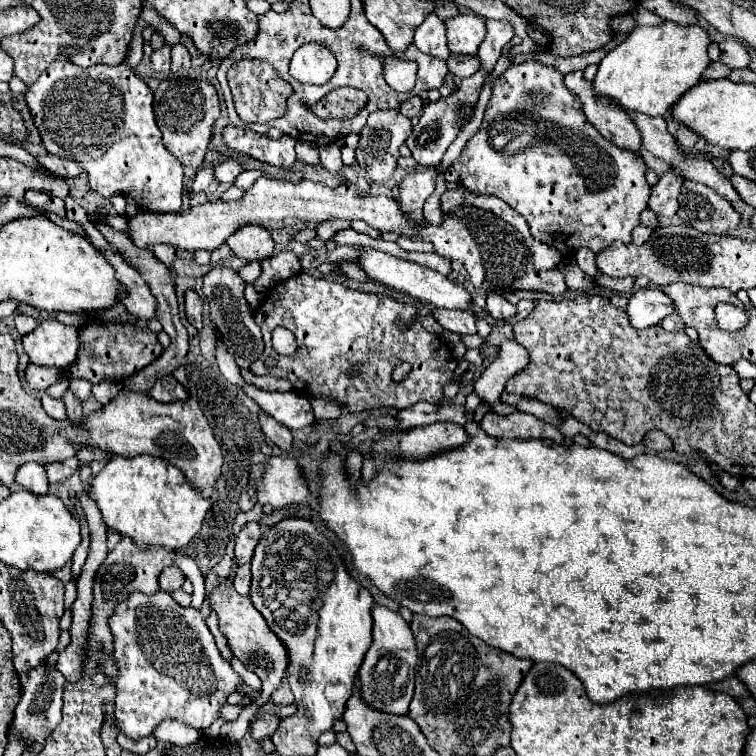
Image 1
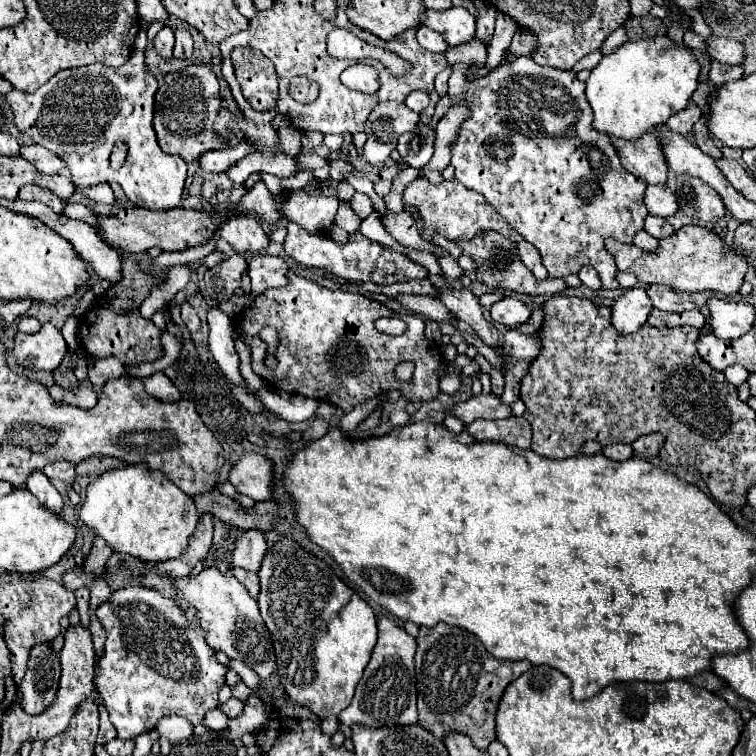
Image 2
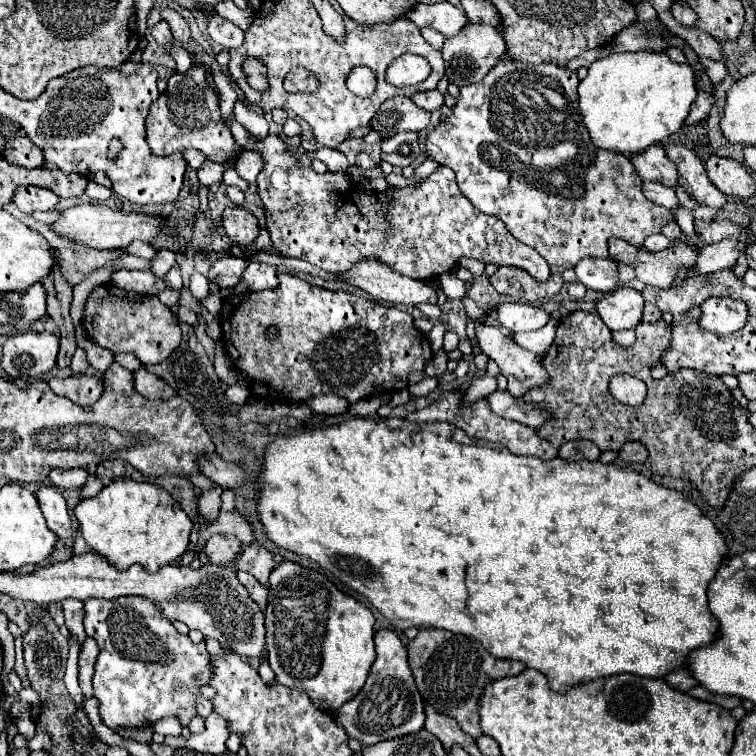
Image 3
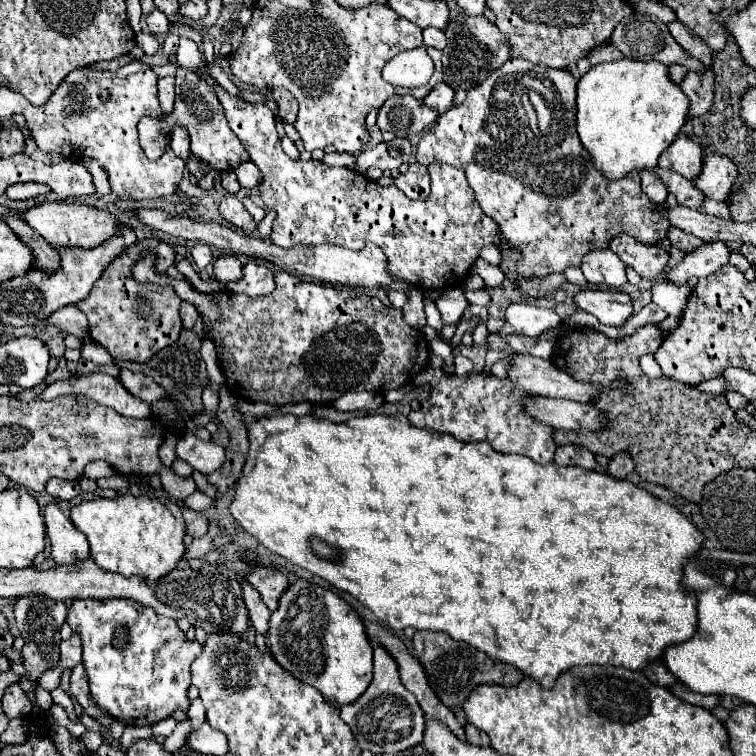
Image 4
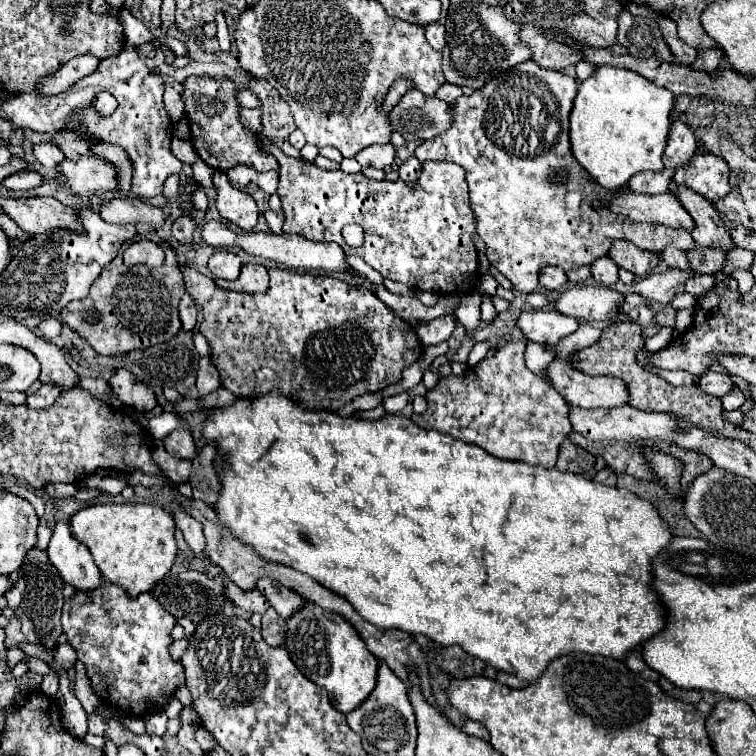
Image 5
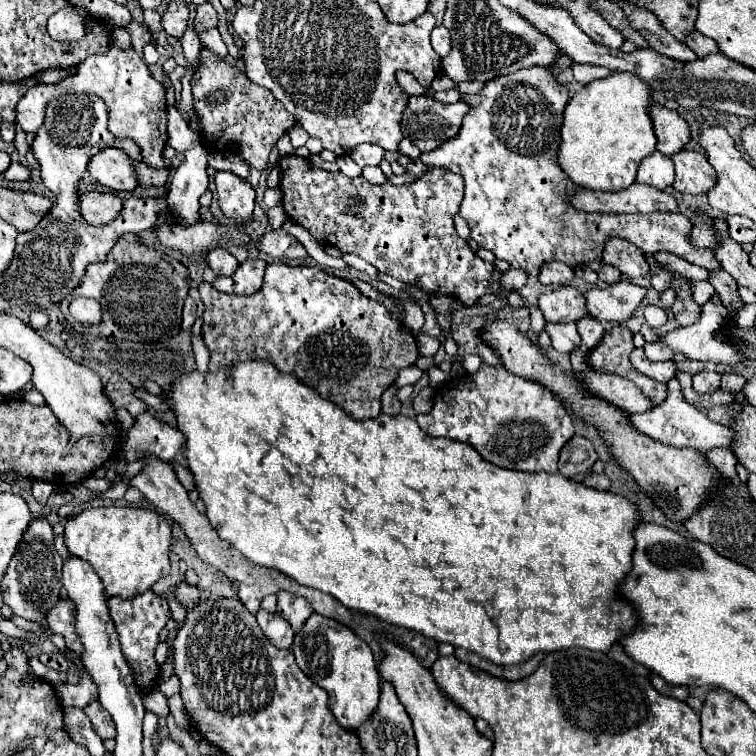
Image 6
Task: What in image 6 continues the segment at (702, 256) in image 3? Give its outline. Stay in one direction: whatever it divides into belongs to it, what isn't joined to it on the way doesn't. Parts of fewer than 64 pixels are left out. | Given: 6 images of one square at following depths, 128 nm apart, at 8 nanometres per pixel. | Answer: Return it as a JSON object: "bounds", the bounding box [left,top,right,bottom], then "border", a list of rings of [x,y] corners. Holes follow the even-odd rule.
{"bounds":[586,282,648,322],"border":[[[616,282],[604,290],[592,288],[586,292],[588,312],[592,318],[608,322],[624,322],[634,314],[638,304],[646,298],[648,286],[632,282]]]}

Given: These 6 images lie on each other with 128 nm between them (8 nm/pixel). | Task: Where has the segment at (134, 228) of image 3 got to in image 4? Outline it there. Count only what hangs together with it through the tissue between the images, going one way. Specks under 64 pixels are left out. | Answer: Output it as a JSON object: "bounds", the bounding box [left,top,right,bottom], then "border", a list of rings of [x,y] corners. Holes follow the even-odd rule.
{"bounds":[24,202,120,248],"border":[[[44,202],[28,212],[24,212],[24,222],[28,222],[38,234],[42,234],[50,244],[64,248],[96,248],[104,240],[112,238],[112,234],[120,232],[120,222],[108,212],[88,204],[74,202]]]}

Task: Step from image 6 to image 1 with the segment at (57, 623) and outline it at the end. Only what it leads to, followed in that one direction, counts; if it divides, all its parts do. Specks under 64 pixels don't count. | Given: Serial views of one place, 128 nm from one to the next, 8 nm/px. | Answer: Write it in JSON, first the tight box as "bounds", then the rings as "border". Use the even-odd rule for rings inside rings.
{"bounds":[110,590,244,740],"border":[[[162,590],[156,592],[156,594],[152,594],[152,596],[146,596],[146,594],[142,594],[142,592],[134,592],[124,604],[118,604],[118,606],[116,606],[116,612],[114,612],[112,618],[110,618],[110,628],[112,628],[112,634],[114,634],[114,658],[116,658],[116,664],[118,664],[118,670],[120,670],[120,674],[118,674],[118,678],[116,678],[116,708],[114,708],[114,714],[116,714],[116,718],[118,718],[120,730],[122,730],[126,736],[136,738],[136,740],[138,740],[138,738],[144,738],[144,736],[150,736],[150,734],[154,732],[154,728],[156,728],[162,720],[166,720],[166,718],[180,720],[180,722],[184,722],[184,724],[188,724],[188,726],[192,726],[192,728],[196,728],[196,730],[206,730],[214,720],[218,720],[220,708],[222,708],[222,704],[226,704],[228,696],[230,696],[232,692],[236,692],[236,688],[238,688],[240,684],[244,684],[242,678],[232,670],[230,662],[220,654],[220,650],[218,650],[218,646],[216,646],[216,640],[214,640],[212,632],[210,632],[208,626],[206,626],[206,616],[208,616],[208,614],[210,614],[208,596],[204,598],[202,608],[196,610],[196,608],[192,608],[192,606],[188,606],[188,608],[180,606],[178,602],[174,602],[174,600],[172,600],[166,592],[162,592]]]}

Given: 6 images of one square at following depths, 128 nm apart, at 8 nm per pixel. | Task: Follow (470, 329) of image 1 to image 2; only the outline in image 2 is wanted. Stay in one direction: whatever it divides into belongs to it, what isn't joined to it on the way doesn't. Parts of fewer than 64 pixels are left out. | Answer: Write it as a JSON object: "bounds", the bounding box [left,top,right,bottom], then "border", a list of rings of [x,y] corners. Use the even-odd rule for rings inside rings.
{"bounds":[396,294,458,326],"border":[[[400,294],[396,296],[398,302],[402,302],[402,306],[406,306],[408,310],[416,312],[416,314],[422,314],[434,322],[440,322],[440,324],[450,324],[450,326],[456,326],[458,324],[458,318],[452,316],[452,312],[436,298],[432,296],[416,296],[416,294]]]}

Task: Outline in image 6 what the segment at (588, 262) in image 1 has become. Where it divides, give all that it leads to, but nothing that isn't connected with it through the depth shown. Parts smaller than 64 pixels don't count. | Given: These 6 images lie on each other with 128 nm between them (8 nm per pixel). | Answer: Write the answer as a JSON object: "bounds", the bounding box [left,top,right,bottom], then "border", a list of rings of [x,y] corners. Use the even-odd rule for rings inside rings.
{"bounds":[598,264,620,284],"border":[[[602,264],[600,272],[598,272],[600,280],[606,284],[616,284],[620,280],[620,272],[616,272],[616,268],[612,268],[610,264]]]}

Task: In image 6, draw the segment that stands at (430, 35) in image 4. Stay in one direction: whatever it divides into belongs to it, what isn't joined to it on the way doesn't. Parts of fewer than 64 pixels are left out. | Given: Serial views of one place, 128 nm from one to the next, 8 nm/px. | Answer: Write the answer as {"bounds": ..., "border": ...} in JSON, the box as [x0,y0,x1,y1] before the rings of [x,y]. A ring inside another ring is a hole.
{"bounds":[432,26,450,58],"border":[[[436,26],[432,30],[432,48],[436,50],[436,54],[440,58],[448,56],[448,52],[450,52],[450,36],[448,36],[448,30],[444,26]]]}

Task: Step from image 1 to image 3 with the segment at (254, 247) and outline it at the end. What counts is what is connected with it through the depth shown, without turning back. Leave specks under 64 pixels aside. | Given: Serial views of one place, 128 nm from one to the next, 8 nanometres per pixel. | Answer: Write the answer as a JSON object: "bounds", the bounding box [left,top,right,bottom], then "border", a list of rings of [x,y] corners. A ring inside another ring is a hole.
{"bounds":[222,206,260,246],"border":[[[232,206],[232,208],[224,210],[222,226],[224,226],[228,238],[242,246],[250,246],[260,234],[258,218],[250,210],[240,208],[240,206]]]}

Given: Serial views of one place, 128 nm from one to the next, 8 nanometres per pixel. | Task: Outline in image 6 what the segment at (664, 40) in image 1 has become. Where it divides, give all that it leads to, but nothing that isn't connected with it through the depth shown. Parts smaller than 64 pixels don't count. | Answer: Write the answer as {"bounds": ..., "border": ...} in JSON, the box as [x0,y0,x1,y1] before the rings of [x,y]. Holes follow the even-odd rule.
{"bounds":[558,72,656,192],"border":[[[612,72],[606,78],[594,80],[586,84],[576,96],[572,96],[568,108],[564,110],[564,124],[560,132],[562,142],[560,142],[560,156],[558,156],[560,166],[564,168],[568,178],[592,190],[618,192],[622,188],[628,188],[636,178],[636,170],[640,162],[652,152],[656,152],[656,134],[648,112],[652,104],[654,104],[652,88],[648,88],[648,84],[644,84],[640,78],[626,72]]]}

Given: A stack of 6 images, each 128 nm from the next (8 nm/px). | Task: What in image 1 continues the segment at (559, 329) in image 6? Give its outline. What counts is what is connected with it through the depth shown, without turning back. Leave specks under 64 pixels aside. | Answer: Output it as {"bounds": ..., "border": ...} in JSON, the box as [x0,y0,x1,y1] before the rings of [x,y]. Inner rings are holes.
{"bounds":[486,294,516,320],"border":[[[488,294],[488,302],[486,302],[486,310],[490,312],[492,318],[496,320],[504,320],[516,314],[516,306],[510,304],[506,298],[502,298],[500,294]]]}

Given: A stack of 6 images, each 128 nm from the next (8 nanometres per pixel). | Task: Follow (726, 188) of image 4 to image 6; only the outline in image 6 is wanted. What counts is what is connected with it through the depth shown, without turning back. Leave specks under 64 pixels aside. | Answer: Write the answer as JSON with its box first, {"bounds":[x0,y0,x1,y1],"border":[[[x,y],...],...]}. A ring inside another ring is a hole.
{"bounds":[672,150,716,194],"border":[[[682,150],[672,156],[676,166],[674,188],[682,194],[706,194],[712,184],[716,184],[716,172],[712,172],[712,164],[702,152]]]}

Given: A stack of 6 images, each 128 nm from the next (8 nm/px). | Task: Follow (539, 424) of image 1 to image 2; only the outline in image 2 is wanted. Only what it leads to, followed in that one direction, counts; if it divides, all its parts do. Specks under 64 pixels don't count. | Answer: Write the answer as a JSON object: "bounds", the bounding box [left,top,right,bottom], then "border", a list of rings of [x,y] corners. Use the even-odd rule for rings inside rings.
{"bounds":[468,418,532,450],"border":[[[506,418],[506,420],[474,420],[468,426],[468,432],[476,440],[492,440],[504,442],[508,446],[518,446],[522,450],[530,448],[532,426],[522,418]]]}

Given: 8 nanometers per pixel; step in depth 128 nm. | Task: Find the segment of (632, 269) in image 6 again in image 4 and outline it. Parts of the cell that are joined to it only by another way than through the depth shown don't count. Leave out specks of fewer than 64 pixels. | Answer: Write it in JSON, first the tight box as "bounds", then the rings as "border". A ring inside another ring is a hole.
{"bounds":[610,234,670,280],"border":[[[618,234],[610,242],[610,250],[620,256],[620,260],[634,268],[642,278],[656,280],[668,272],[670,252],[658,246],[644,246],[628,234]]]}

